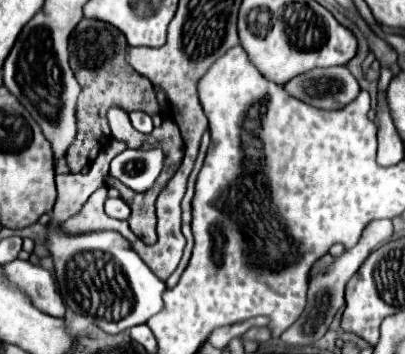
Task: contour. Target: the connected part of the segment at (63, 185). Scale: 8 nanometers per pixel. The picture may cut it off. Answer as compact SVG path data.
M110 140L98 154L94 163L90 165L88 173L68 173L68 175L56 175L56 187L58 187L58 199L54 205L52 219L56 223L64 223L68 217L76 215L82 205L88 201L88 197L104 187L108 177L108 165L111 160L127 149L123 142Z

